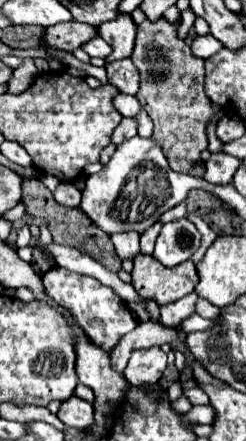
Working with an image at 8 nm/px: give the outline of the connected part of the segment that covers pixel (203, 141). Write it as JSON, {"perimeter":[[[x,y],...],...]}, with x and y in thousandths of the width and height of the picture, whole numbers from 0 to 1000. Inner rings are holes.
{"perimeter":[[[667,43],[634,52],[585,48],[561,57],[561,93],[528,134],[577,175],[553,220],[626,274],[618,311],[659,329],[691,379],[724,392],[821,401],[829,374],[797,374],[797,365],[846,333],[837,283],[862,270],[862,238],[829,206],[829,134],[789,129],[772,107],[724,88],[707,52]]]}

